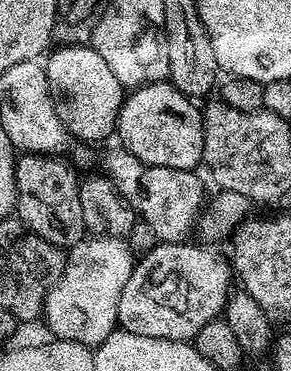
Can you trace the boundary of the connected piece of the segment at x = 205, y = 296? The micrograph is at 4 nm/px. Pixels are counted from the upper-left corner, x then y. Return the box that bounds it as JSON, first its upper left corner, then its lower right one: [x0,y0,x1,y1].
[118,241,232,343]

